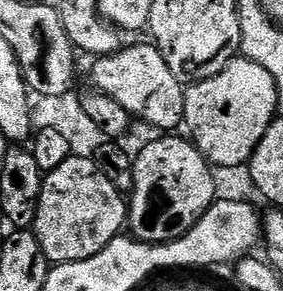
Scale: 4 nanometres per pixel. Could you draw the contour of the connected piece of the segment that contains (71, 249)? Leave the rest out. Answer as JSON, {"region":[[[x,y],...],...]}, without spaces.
{"region":[[[74,153],[71,154],[68,161],[64,161],[64,165],[45,172],[42,192],[38,198],[36,221],[32,230],[38,236],[46,258],[50,260],[51,264],[84,261],[88,257],[100,253],[100,249],[104,249],[113,239],[119,238],[123,234],[127,223],[128,203],[123,192],[118,191],[116,185],[112,185],[112,181],[108,181],[108,177],[104,177],[104,173],[93,158],[85,159],[84,156]]]}

